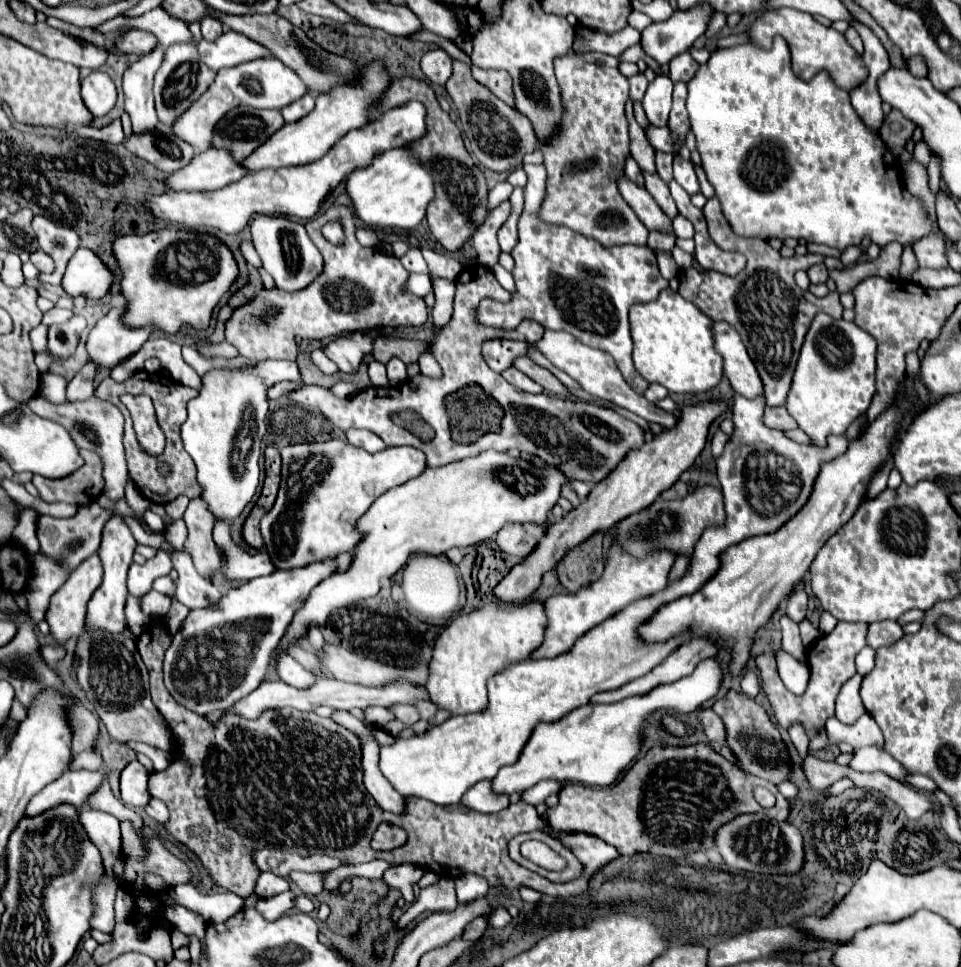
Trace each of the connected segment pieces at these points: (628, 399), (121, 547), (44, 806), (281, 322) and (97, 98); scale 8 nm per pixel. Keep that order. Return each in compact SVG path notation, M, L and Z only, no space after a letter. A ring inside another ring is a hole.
M545 330L543 338L539 342L535 342L535 348L553 364L557 366L559 370L567 372L585 392L589 392L591 396L597 396L601 400L607 400L607 402L613 402L617 404L619 408L625 408L637 416L641 416L643 420L647 422L657 422L665 428L673 428L675 422L677 422L677 416L675 414L669 414L661 408L657 408L655 404L647 402L643 394L637 394L625 380L623 380L623 374L619 372L615 360L603 352L603 350L597 350L597 348L591 348L591 346L585 346L581 344L575 336L571 336L569 332L555 332L555 330Z
M111 516L103 528L103 538L99 546L99 556L103 560L103 584L95 592L95 596L89 602L89 612L87 612L87 626L93 628L107 628L109 632L123 632L127 628L125 622L125 600L127 600L127 570L133 564L133 552L137 548L137 540L133 538L129 526L125 524L123 516Z
M83 770L63 772L61 778L53 780L51 784L47 784L47 788L43 788L39 794L31 798L23 816L25 818L39 816L59 804L71 804L79 808L83 806L83 800L87 800L87 792L95 792L99 780L101 772L83 772Z
M331 206L319 218L305 224L309 238L319 248L325 262L323 272L311 286L293 294L279 288L263 290L249 304L233 312L233 318L225 324L225 336L241 356L251 360L293 360L295 336L323 340L341 332L355 332L363 328L425 324L429 316L427 304L423 298L405 290L409 272L403 268L401 260L397 256L385 256L379 246L361 246L355 238L355 232L351 232L351 220L357 220L357 216L349 206ZM335 218L341 218L345 226L345 246L333 246L321 234L323 224Z
M95 70L81 80L81 96L93 116L105 116L117 102L115 84L101 70Z

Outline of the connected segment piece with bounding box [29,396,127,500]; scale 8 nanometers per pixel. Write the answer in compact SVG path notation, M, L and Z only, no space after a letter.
M37 396L29 400L29 408L47 420L55 420L71 432L75 444L79 446L95 446L93 450L103 458L103 476L105 476L105 496L111 500L119 500L125 496L125 484L127 484L127 462L125 462L125 452L123 452L123 414L119 412L117 406L113 406L107 400L99 400L97 396L91 396L87 400L77 400L77 402L63 402L63 404L51 404L45 398Z

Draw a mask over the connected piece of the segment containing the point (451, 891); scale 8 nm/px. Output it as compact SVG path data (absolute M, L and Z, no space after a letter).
M441 878L437 884L421 890L417 902L413 902L411 908L397 920L395 928L397 930L407 928L423 912L447 912L447 910L453 910L455 906L457 906L455 884L453 884L453 880Z

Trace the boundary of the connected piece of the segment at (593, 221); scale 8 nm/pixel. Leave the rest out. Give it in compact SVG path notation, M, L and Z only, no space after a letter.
M569 52L569 56L561 56L555 60L555 74L563 92L565 102L565 118L563 124L541 152L545 156L547 166L547 222L563 224L575 232L581 232L589 238L595 238L603 246L615 244L647 244L649 230L641 224L637 214L625 204L619 196L615 176L623 172L625 158L629 156L629 132L625 118L625 102L629 92L627 78L619 72L619 60L607 54L577 54Z

